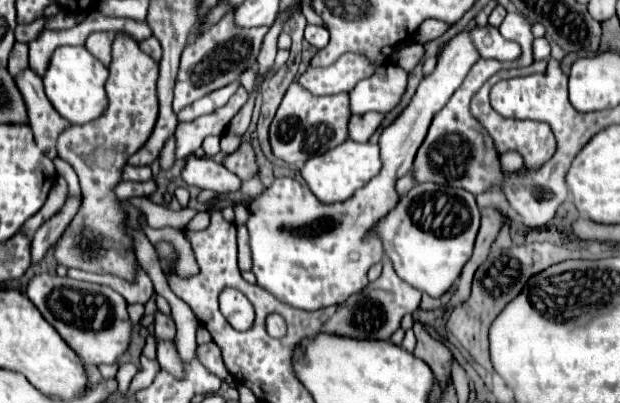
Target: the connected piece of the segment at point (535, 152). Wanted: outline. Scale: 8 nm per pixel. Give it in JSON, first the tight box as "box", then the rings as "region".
{"box":[471,60,555,170],"region":[[[541,60],[541,62],[533,62],[531,66],[527,68],[511,68],[511,70],[501,70],[497,74],[493,74],[483,86],[481,90],[473,96],[471,100],[471,112],[473,116],[479,120],[479,124],[489,132],[489,136],[493,138],[493,144],[495,144],[495,150],[497,154],[505,154],[509,150],[515,150],[523,156],[523,168],[527,170],[537,170],[541,168],[541,164],[545,164],[547,160],[553,158],[553,152],[555,152],[555,136],[553,136],[553,130],[550,126],[543,122],[531,121],[531,120],[513,120],[513,118],[503,118],[501,114],[497,114],[491,106],[489,106],[489,90],[493,84],[497,84],[504,78],[513,78],[513,76],[527,76],[527,74],[535,74],[535,72],[545,72],[547,68],[547,62]]]}

